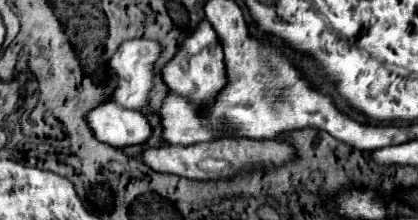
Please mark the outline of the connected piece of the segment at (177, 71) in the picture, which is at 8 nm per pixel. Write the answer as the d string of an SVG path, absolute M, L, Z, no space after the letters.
M202 19L196 25L196 29L182 41L176 55L160 69L160 73L162 73L162 81L166 83L166 87L170 91L186 95L194 103L200 103L200 105L210 103L212 97L216 97L216 91L220 93L220 89L224 87L224 81L226 81L224 53L222 53L220 41L216 37L216 31L212 29L212 25L206 19Z

